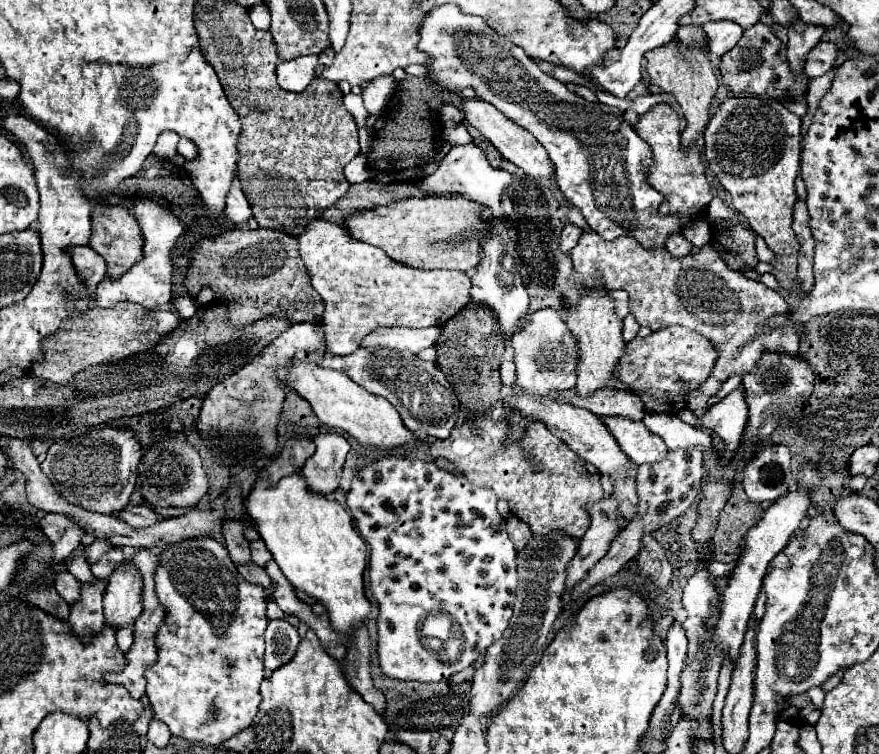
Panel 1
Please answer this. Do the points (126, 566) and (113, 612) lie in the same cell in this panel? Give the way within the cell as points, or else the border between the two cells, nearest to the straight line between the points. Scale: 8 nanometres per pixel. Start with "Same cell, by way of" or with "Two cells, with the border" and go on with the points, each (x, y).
Same cell, by way of (122, 593)

